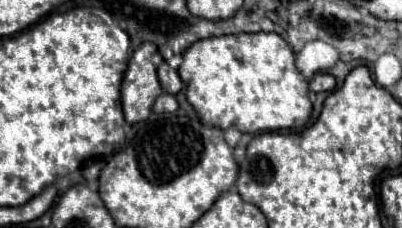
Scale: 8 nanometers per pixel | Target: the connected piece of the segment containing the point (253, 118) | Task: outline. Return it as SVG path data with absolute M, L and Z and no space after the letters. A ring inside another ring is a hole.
M273 32L257 34L229 34L197 40L183 54L179 76L187 88L187 100L201 116L203 124L221 130L235 126L241 132L269 132L269 130L301 130L311 118L313 104L309 100L307 80L297 72L295 54L291 46Z

